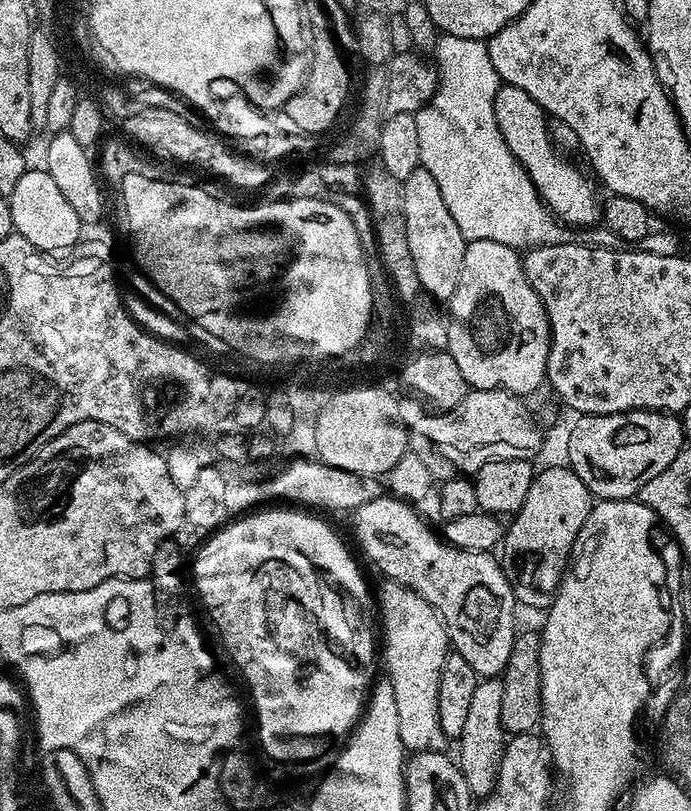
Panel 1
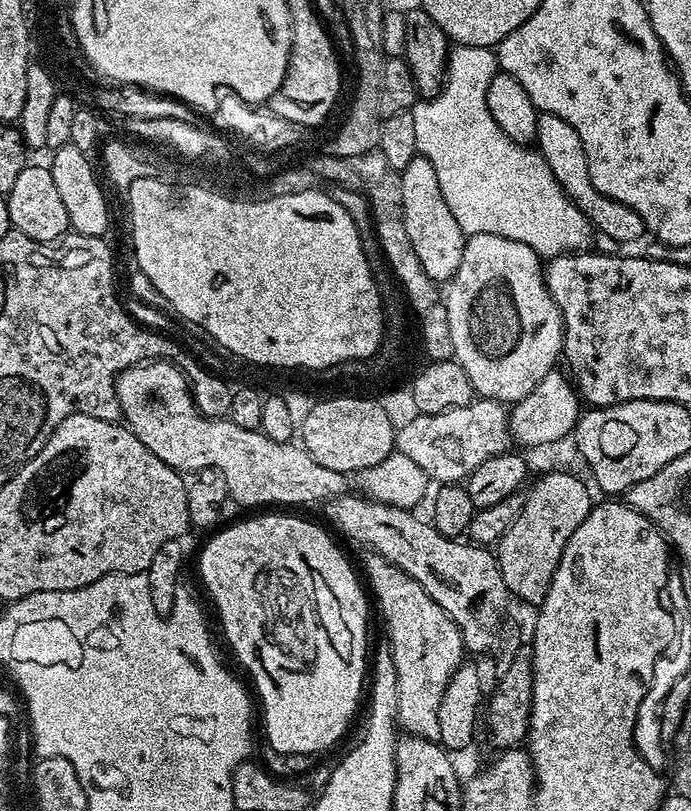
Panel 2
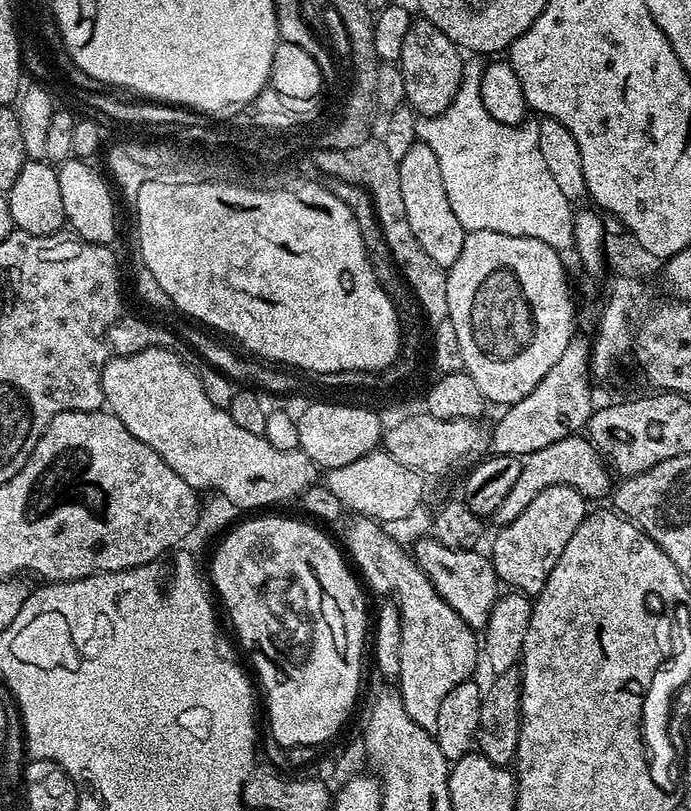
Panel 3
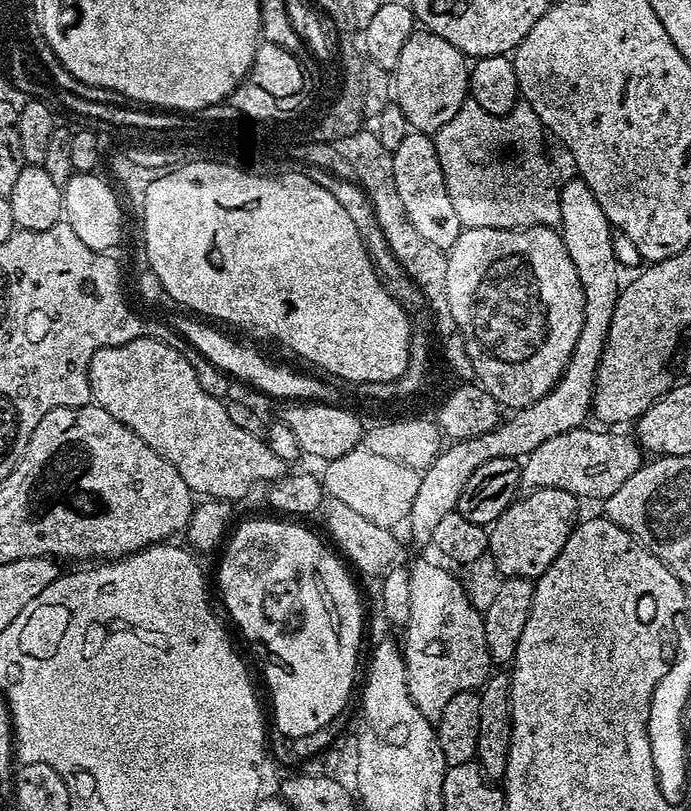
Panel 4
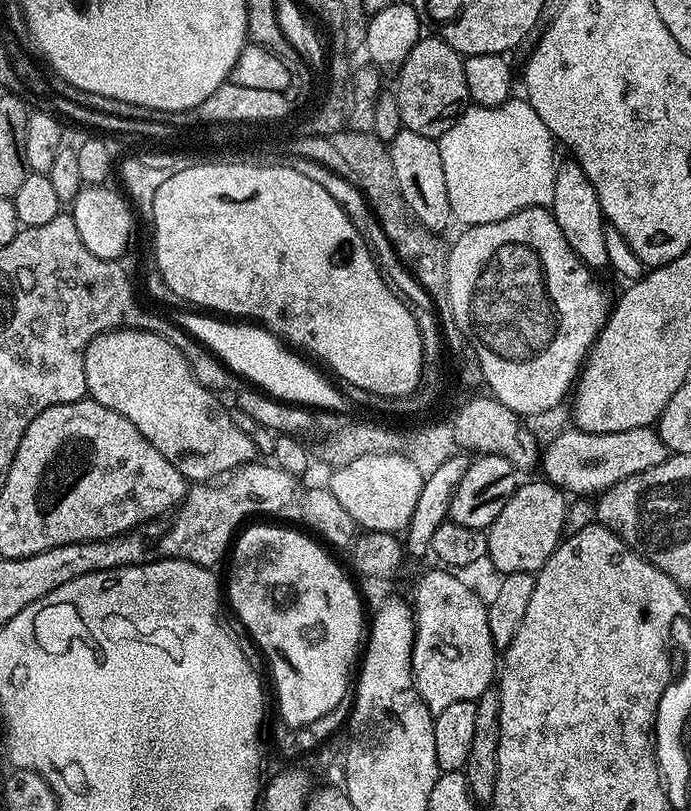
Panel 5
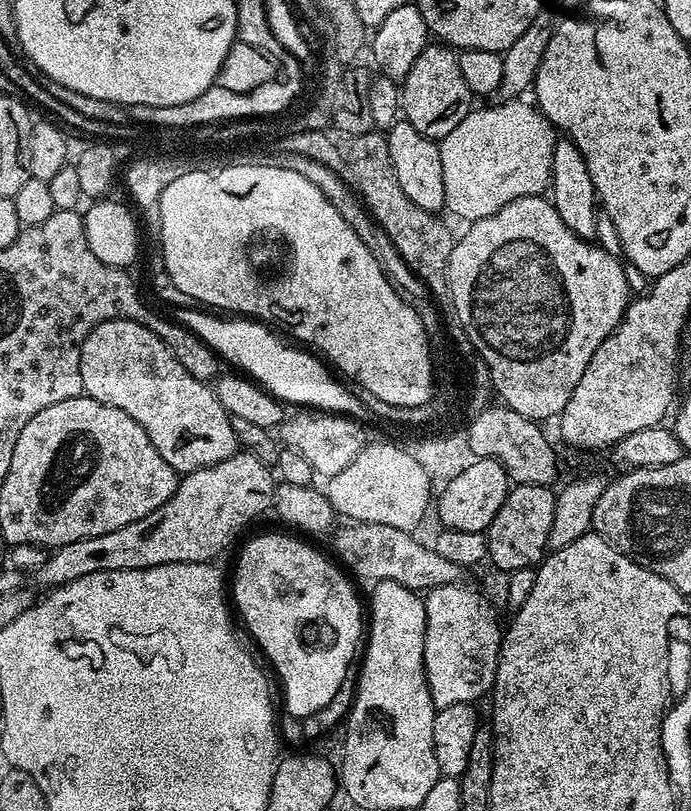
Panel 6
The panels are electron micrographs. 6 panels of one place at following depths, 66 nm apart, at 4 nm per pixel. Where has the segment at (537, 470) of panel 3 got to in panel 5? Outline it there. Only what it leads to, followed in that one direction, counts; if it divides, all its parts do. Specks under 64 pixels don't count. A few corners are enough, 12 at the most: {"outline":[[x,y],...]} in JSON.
{"outline":[[652,426],[543,445],[543,479],[599,494],[670,455]]}

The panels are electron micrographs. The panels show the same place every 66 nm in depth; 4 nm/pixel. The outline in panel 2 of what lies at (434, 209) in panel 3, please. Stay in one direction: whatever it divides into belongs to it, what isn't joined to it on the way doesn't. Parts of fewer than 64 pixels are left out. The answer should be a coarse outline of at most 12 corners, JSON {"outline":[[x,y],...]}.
{"outline":[[416,155],[400,176],[406,234],[432,280],[452,279],[466,239],[438,174]]}

